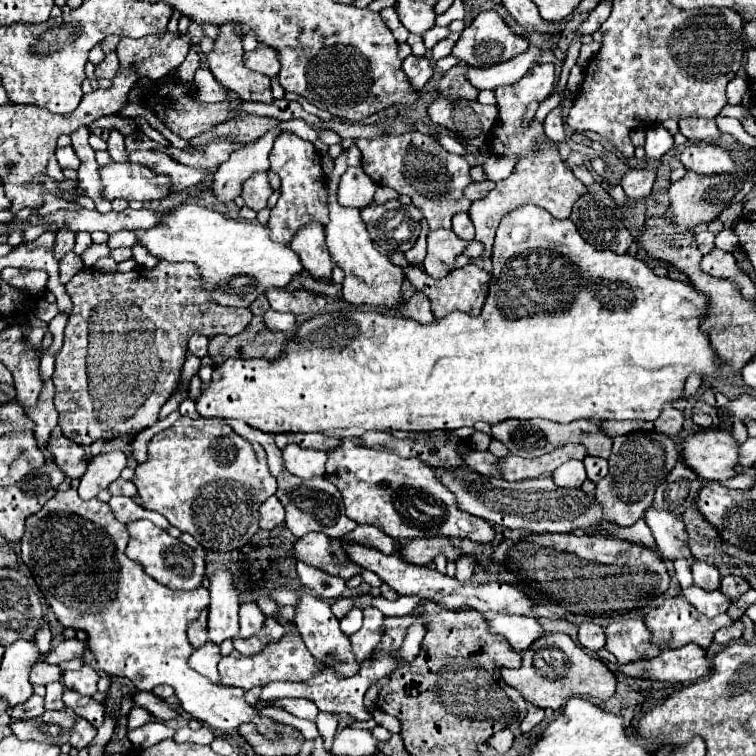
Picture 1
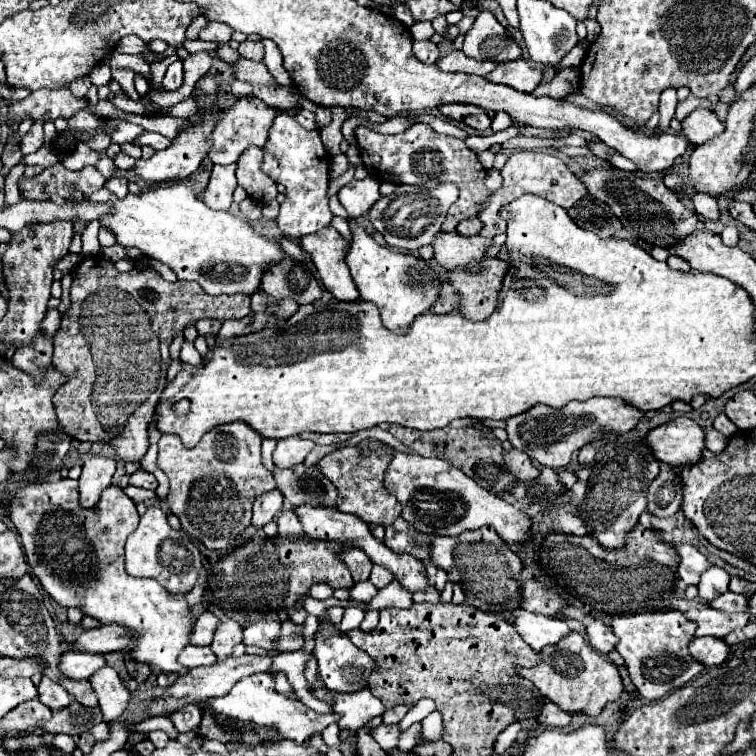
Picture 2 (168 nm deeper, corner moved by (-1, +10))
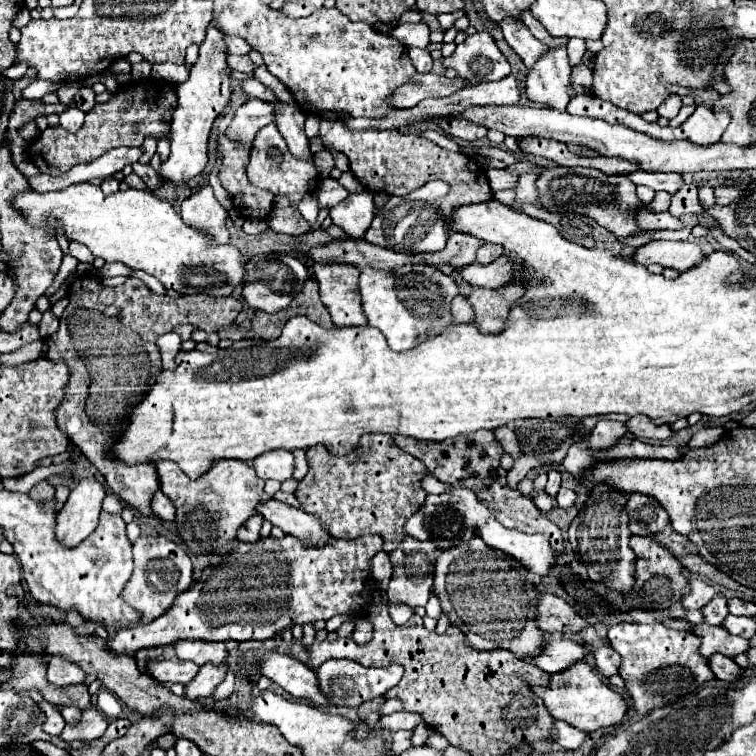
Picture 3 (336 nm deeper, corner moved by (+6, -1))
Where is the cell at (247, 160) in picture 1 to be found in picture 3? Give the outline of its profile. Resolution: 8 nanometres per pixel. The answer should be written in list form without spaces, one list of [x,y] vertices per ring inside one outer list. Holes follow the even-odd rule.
[[[211,185],[203,187],[201,191],[197,191],[181,203],[181,217],[185,219],[185,223],[215,235],[217,243],[229,241],[229,231],[225,227],[227,211],[217,201]]]

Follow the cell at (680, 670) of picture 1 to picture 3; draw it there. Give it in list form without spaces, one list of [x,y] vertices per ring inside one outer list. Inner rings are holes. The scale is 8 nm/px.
[[[721,653],[711,655],[707,661],[709,661],[709,669],[715,673],[717,679],[735,681],[739,677],[739,673],[741,673],[741,667],[731,657],[725,657]]]

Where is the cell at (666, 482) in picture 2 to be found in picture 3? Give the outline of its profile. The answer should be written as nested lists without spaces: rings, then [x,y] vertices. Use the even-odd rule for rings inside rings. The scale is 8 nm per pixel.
[[[631,493],[627,503],[627,513],[631,521],[643,523],[651,533],[659,533],[669,525],[669,515],[661,507],[661,503],[655,497],[643,493]]]

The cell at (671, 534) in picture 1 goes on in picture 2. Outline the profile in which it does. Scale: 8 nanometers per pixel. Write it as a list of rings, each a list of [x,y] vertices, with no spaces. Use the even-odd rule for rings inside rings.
[[[678,544],[674,546],[680,552],[680,566],[678,566],[678,574],[684,580],[684,584],[688,586],[698,586],[700,576],[704,574],[704,570],[712,568],[712,564],[706,560],[704,554],[700,554],[694,546],[690,544]]]

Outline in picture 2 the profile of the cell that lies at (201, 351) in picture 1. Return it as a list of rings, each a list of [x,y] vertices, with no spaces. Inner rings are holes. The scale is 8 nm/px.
[[[208,318],[196,322],[198,334],[202,334],[202,336],[206,336],[206,334],[216,334],[216,332],[220,330],[220,326],[222,326],[222,322],[218,322],[218,320],[208,320]]]

